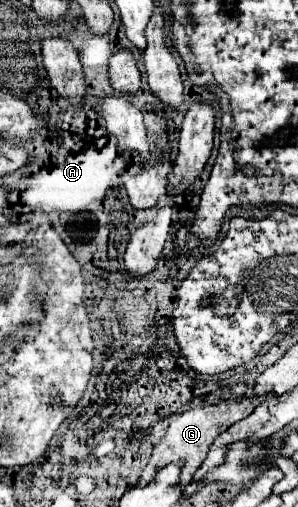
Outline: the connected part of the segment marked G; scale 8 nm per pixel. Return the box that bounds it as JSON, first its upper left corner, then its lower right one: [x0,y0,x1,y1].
[138,396,266,488]

